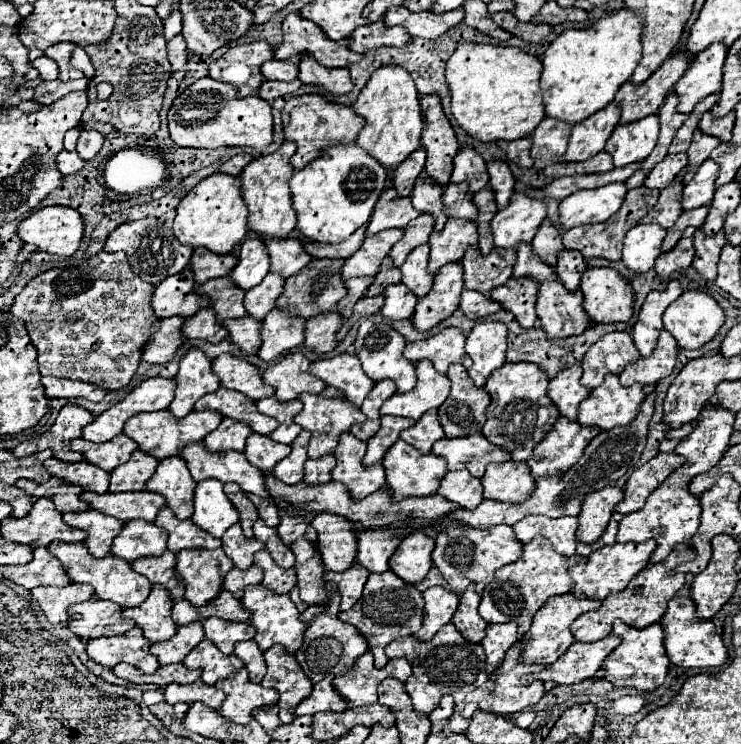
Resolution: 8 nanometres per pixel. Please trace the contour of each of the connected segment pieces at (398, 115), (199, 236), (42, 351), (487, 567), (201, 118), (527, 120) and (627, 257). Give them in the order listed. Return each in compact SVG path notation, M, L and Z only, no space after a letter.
M383 65L375 69L353 103L353 111L365 119L365 127L359 131L357 143L385 167L395 169L405 157L421 147L421 131L425 123L419 93L407 69L397 65Z
M213 173L201 179L179 203L177 217L173 223L173 233L183 245L207 247L213 253L231 253L247 235L247 203L241 195L239 177L227 173Z
M99 251L83 261L83 265L77 267L77 273L69 269L49 269L33 277L15 297L11 313L15 317L21 317L27 325L29 337L39 351L37 363L41 375L99 383L103 389L123 389L141 363L143 347L161 323L151 307L153 291L155 285L145 283L137 273L131 271L127 255L123 251Z
M495 525L489 529L473 529L473 527L453 527L445 529L435 539L435 551L433 551L433 563L441 571L441 575L447 579L449 587L457 593L463 593L469 583L475 583L477 593L481 595L485 585L491 583L493 573L509 563L515 563L523 549L521 541L515 537L513 527L509 525Z
M203 77L187 87L169 109L169 135L179 147L219 149L219 147L257 147L265 149L273 139L271 105L257 95L239 99L235 87Z
M463 43L455 49L447 63L447 83L451 89L451 111L457 123L475 139L481 141L499 141L499 139L517 139L527 137L535 127L545 119L545 107L541 99L541 79L543 65L537 57L527 55L519 47L501 47L501 45L483 45L483 43Z
M635 225L623 239L623 263L635 271L635 273L645 273L655 265L655 259L661 255L661 243L665 239L665 229L659 225Z

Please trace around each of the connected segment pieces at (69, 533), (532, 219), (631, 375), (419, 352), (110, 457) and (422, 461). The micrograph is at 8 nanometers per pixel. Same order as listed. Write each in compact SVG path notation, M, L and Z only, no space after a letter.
M49 497L37 499L31 513L21 519L7 517L1 525L1 531L5 539L29 545L33 549L47 547L55 539L69 541L69 543L79 543L87 539L85 531L69 527L61 519L61 513L57 511L57 507Z
M513 195L509 205L491 221L495 247L515 247L519 241L531 243L541 221L547 215L547 205L527 195Z
M661 331L659 341L655 351L649 357L641 357L635 363L631 363L629 367L623 369L623 373L619 375L623 385L633 385L633 383L641 383L641 385L655 385L657 381L661 381L663 377L667 377L677 361L677 343L673 339L673 335L669 331Z
M447 327L439 331L437 335L431 335L421 341L407 343L403 355L407 359L413 359L413 363L419 363L421 359L431 359L435 369L439 373L445 373L451 363L465 365L467 353L465 353L465 333L457 327Z
M119 433L117 437L113 437L111 441L101 443L101 445L85 441L85 439L71 441L73 451L81 451L89 463L93 463L105 471L113 471L117 465L125 463L137 447L139 445L125 433Z
M397 439L387 453L383 455L383 467L387 471L387 487L393 493L393 499L405 499L405 497L427 497L431 493L437 493L437 487L441 479L447 473L447 461L433 453L419 453L413 445L405 443L403 439Z

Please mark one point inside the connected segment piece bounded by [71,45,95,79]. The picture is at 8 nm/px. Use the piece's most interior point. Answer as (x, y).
(79, 60)

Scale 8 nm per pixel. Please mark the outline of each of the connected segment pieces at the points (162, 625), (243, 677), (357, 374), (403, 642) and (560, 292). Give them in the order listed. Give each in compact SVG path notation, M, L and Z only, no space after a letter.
M153 585L149 597L139 605L123 611L123 617L135 619L137 625L145 631L145 637L151 643L171 639L175 635L177 625L171 619L171 607L175 605L175 599L171 599L169 591L161 585Z
M245 667L231 677L219 679L215 687L225 691L227 695L219 713L239 725L247 725L253 719L255 709L275 705L279 699L279 693L275 689L265 689L263 685L251 683Z
M349 353L319 359L311 363L309 369L315 377L323 379L327 385L337 387L343 393L343 397L357 407L363 403L363 399L375 385L375 381L367 379L367 373L361 369L359 357Z
M453 623L441 627L431 641L419 641L417 637L399 637L391 641L387 645L387 657L405 657L411 663L413 675L405 681L405 689L413 701L415 711L421 711L425 715L433 711L433 705L443 695L453 695L455 703L463 707L465 695L487 681L485 653L481 643L471 643L463 639Z
M549 279L539 285L537 315L541 327L551 339L581 335L589 325L589 315L583 309L583 293L567 291L559 279Z

